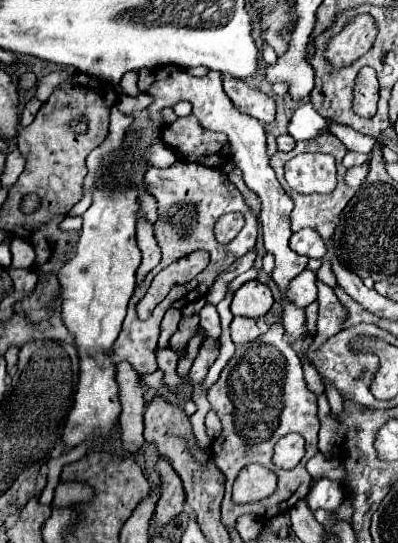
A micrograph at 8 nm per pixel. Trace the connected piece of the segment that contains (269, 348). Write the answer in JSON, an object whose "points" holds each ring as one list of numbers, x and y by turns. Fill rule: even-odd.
{"points":[[272,325,264,335,254,339,252,343,236,349,234,357,222,369,220,379,210,387,208,401,216,409,222,421,222,435,212,443,214,463,226,477,226,493,222,501,222,523,226,527,234,527,236,519,244,513,254,513,260,519,268,521,278,513,292,509,300,499,310,491,312,477,306,471,306,461,318,453,318,403,316,395,306,387,302,375,302,363,296,351,284,341,282,325],[286,433,300,433,306,439,306,455,302,461,290,469,278,469,272,463,272,447],[248,463,260,463,270,467,270,471,278,477,276,491,264,499,246,505,232,503,232,483,238,471]]}

